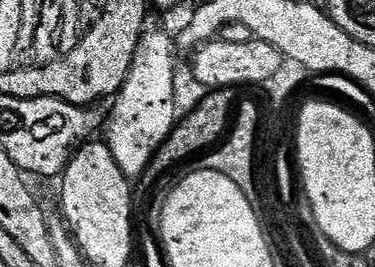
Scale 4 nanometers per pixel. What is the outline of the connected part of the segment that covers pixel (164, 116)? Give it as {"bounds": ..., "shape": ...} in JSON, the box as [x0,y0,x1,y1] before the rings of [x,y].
{"bounds":[104,29,176,180],"shape":[[[147,29],[136,44],[132,68],[113,99],[110,118],[104,122],[104,141],[112,152],[120,172],[131,180],[141,179],[152,156],[172,132],[176,121],[174,114],[174,50],[176,42],[162,30]]]}

